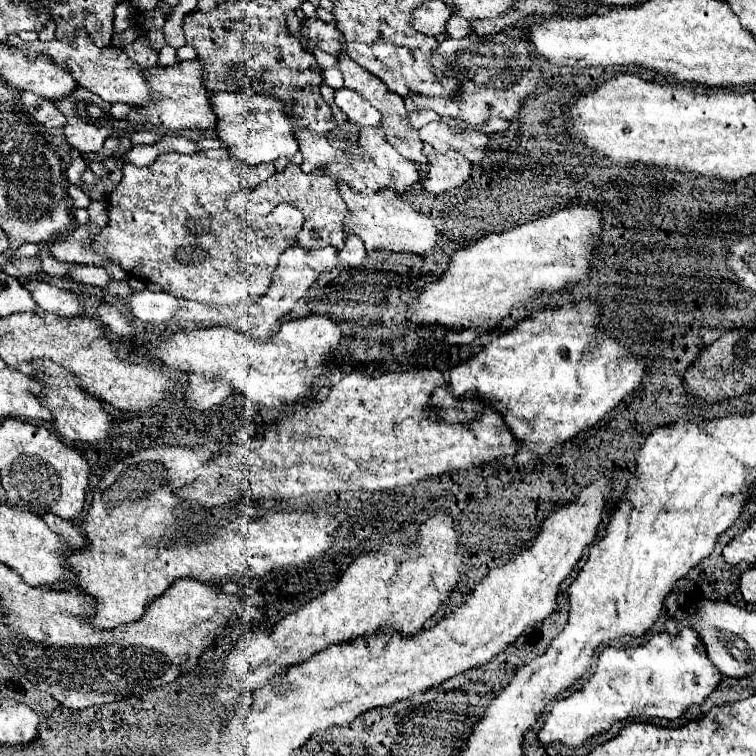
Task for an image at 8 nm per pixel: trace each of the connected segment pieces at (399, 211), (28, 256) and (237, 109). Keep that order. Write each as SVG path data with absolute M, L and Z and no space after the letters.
M339 181L339 191L341 197L345 199L349 207L349 215L343 221L343 227L361 237L363 245L367 251L401 251L401 253L415 253L415 255L425 255L433 251L433 239L431 235L435 233L435 223L427 215L417 213L407 201L401 199L401 195L393 193L383 193L383 195L361 195L353 189L343 189L343 183Z
M23 245L23 247L19 247L19 249L15 251L15 255L13 255L7 263L3 263L1 269L3 269L7 275L15 277L15 279L25 279L25 277L31 277L31 275L39 273L39 271L41 271L39 259L37 259L37 255L35 255L33 249L29 251L29 247L33 247L33 245Z
M213 93L209 101L217 117L215 133L229 149L229 159L247 165L259 165L279 157L291 157L299 149L291 127L293 119L285 115L285 107L281 107L279 99L245 93Z

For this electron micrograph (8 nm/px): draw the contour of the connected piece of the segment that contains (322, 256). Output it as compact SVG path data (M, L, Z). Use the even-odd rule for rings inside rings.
M327 246L321 249L312 250L307 258L308 265L318 273L324 273L332 265L333 258L337 256L338 249Z

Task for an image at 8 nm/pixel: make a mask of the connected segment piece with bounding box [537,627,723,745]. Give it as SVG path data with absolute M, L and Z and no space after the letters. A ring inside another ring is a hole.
M683 627L677 635L661 631L651 637L651 641L637 649L615 649L605 647L599 655L599 667L595 675L585 683L585 687L563 701L557 701L553 711L547 715L543 729L537 733L541 745L549 745L553 741L561 741L565 745L583 745L587 739L607 733L609 727L617 721L631 721L631 719L667 719L677 721L685 715L691 705L701 705L723 681L721 671L709 661L705 643L701 641L699 633L691 627Z

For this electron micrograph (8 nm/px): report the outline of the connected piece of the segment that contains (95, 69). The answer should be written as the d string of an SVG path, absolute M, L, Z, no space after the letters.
M77 27L75 29L75 39L53 39L53 41L23 41L19 35L9 35L7 37L7 45L9 47L17 47L23 51L23 55L27 59L35 59L37 55L47 55L51 57L53 63L67 67L67 71L73 75L73 79L89 89L91 93L99 95L103 101L107 103L127 103L127 105L143 105L147 99L157 99L157 93L147 89L145 83L145 75L143 69L137 67L137 63L133 63L121 49L115 47L105 47L99 49L87 35L85 27Z

